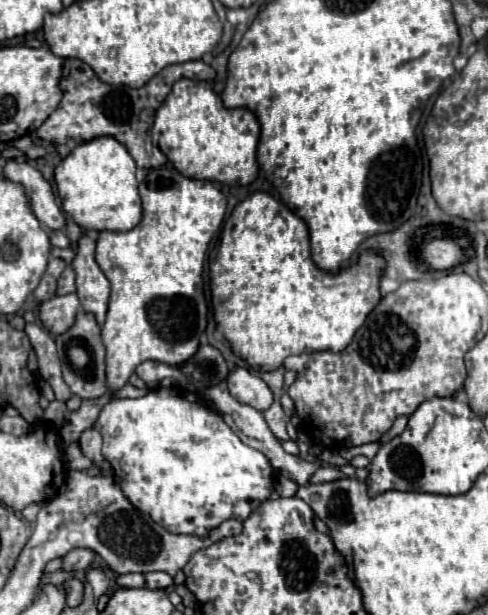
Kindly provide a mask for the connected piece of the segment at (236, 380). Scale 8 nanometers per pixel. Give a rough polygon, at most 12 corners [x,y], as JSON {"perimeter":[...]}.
{"perimeter":[[248,368],[228,374],[230,394],[264,412],[272,404],[268,384]]}

